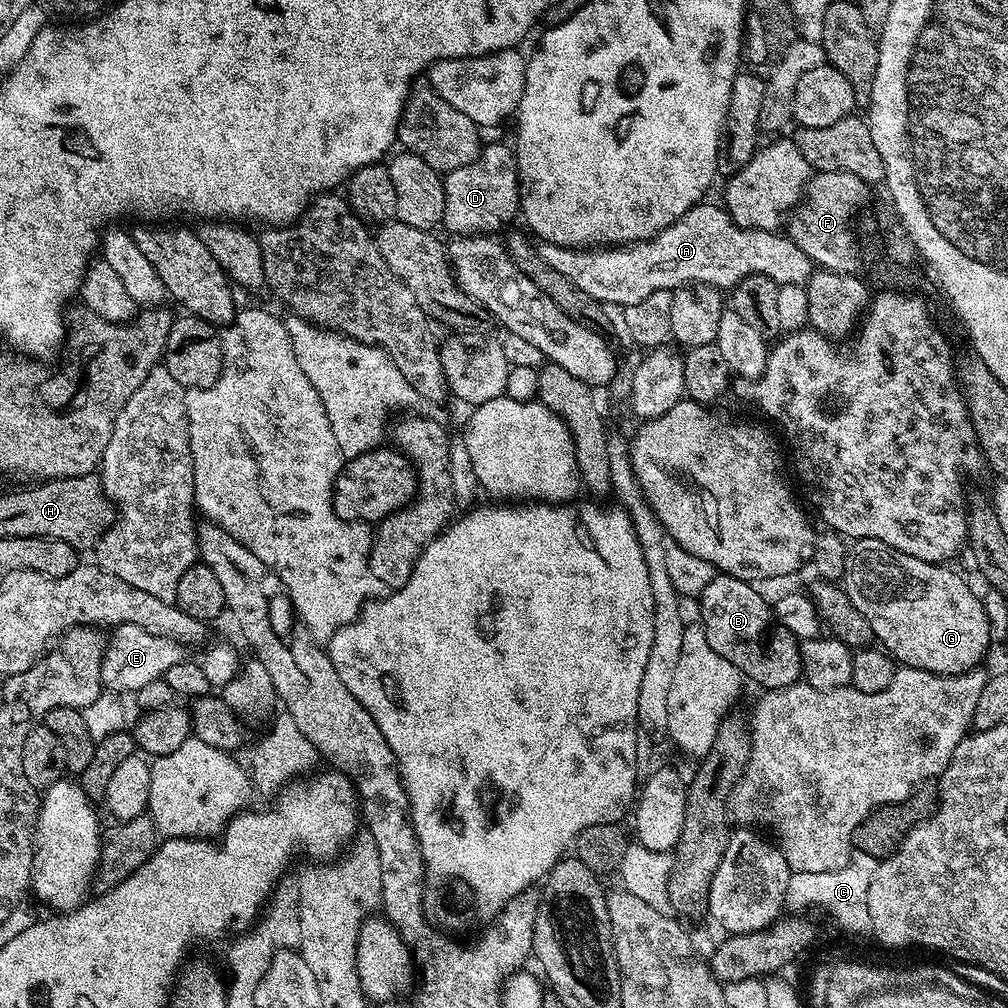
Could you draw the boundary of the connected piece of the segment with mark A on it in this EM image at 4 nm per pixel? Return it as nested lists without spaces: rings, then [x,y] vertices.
[[[708,203],[694,205],[657,236],[637,240],[635,244],[583,249],[544,242],[538,251],[550,270],[558,270],[578,290],[605,306],[620,304],[621,309],[650,298],[658,290],[672,292],[686,284],[708,284],[712,288],[731,290],[748,276],[765,276],[778,286],[807,284],[814,271],[813,262],[787,235],[738,226],[719,203]]]

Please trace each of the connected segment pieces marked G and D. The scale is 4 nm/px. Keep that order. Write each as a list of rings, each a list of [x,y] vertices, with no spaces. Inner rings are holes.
[[[862,538],[847,549],[847,560],[842,579],[844,579],[842,587],[850,598],[854,610],[858,610],[862,614],[862,618],[866,618],[866,622],[870,622],[873,637],[877,641],[881,640],[879,643],[882,645],[883,651],[887,652],[897,665],[905,668],[925,668],[927,672],[933,672],[936,676],[959,676],[977,667],[981,663],[980,659],[988,652],[988,644],[993,643],[983,599],[978,594],[976,597],[975,590],[952,569],[952,566],[922,562],[922,558],[910,558],[910,554],[902,554],[902,550],[894,550],[894,546],[886,546],[886,542],[878,542],[878,538]]]
[[[485,143],[480,156],[470,166],[458,166],[458,170],[443,177],[444,207],[443,227],[452,231],[453,237],[496,234],[503,224],[521,215],[520,175],[516,169],[516,153],[504,144]]]

